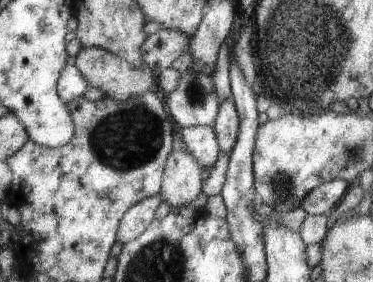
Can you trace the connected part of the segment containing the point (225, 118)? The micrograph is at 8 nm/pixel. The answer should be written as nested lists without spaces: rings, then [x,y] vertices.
[[[232,99],[222,103],[214,128],[220,139],[221,151],[231,155],[240,134],[240,112]]]

